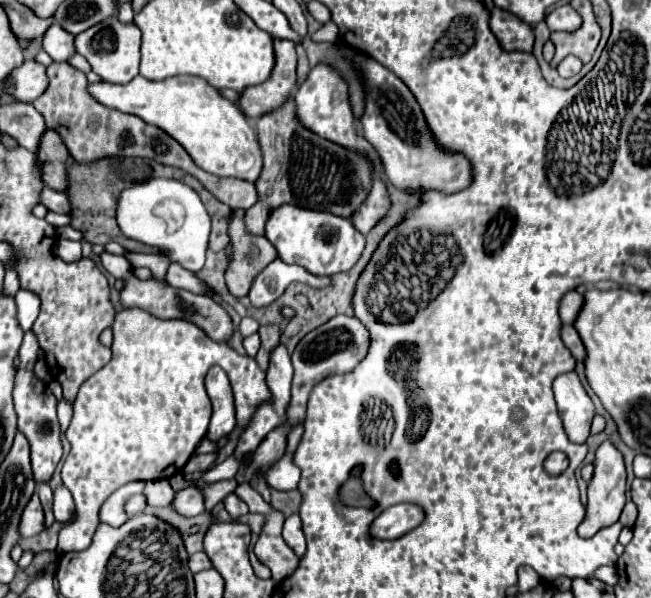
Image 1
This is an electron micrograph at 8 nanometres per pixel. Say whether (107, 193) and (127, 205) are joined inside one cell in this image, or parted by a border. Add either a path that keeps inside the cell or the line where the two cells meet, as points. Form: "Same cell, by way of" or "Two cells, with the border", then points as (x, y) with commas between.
Two cells, with the border (142, 182), (136, 183), (135, 185), (132, 185), (132, 187), (125, 188), (118, 197), (115, 214), (117, 226), (120, 227), (120, 231), (122, 232)

